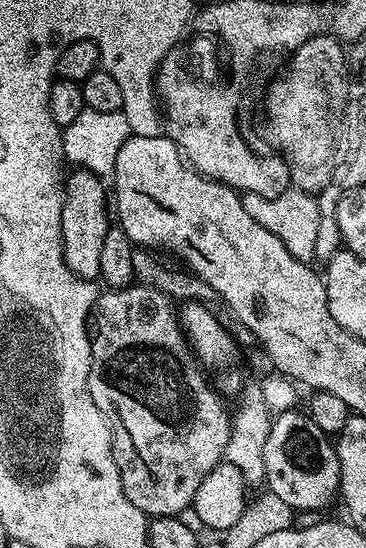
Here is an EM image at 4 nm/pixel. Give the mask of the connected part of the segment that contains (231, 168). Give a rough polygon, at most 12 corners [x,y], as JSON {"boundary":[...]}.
{"boundary":[[233,98],[205,100],[177,145],[192,170],[236,192],[292,189],[282,156],[258,158],[235,134]]}

